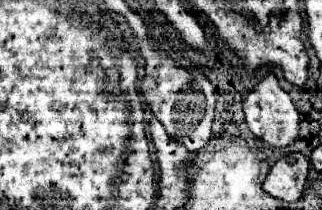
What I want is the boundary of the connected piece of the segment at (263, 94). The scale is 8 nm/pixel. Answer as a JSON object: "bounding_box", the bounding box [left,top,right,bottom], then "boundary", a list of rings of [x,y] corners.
{"bounding_box":[244,71,300,147],"boundary":[[[272,71],[266,77],[262,77],[250,91],[244,93],[244,115],[250,131],[268,145],[284,147],[298,137],[300,113],[296,111],[290,95],[278,85],[278,79]]]}

